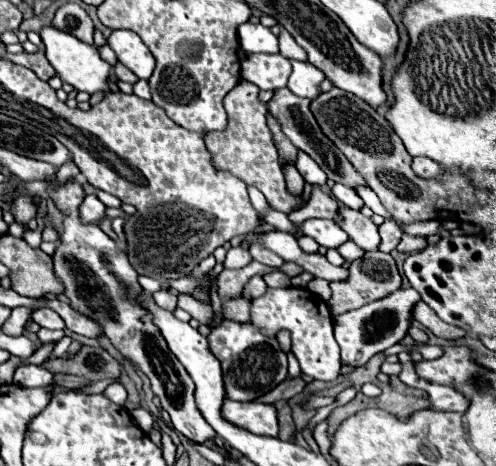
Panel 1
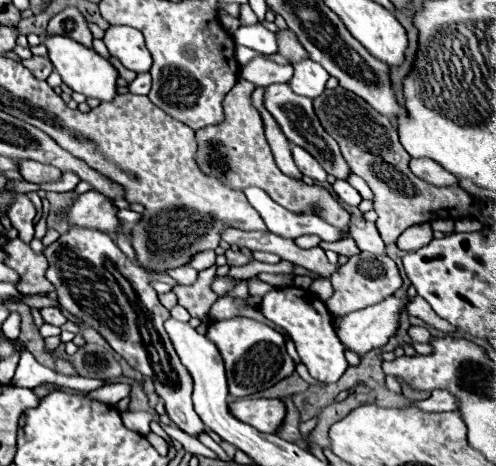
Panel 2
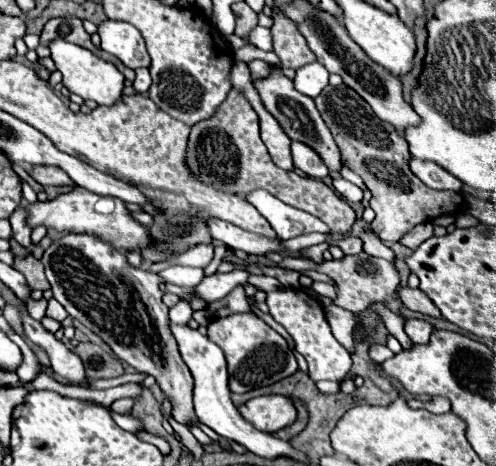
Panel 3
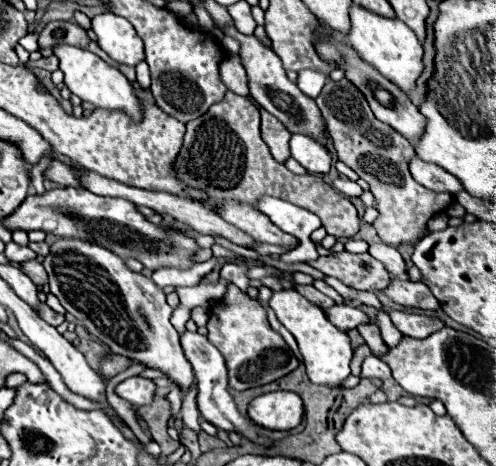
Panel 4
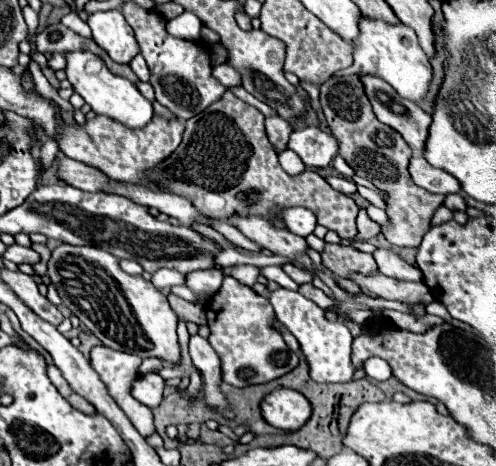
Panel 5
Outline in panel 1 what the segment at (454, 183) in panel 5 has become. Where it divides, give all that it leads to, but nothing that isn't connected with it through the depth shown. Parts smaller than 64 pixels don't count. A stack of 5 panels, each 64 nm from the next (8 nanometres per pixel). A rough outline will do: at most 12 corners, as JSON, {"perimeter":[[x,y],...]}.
{"perimeter":[[414,158],[412,170],[432,178],[442,166],[430,158]]}

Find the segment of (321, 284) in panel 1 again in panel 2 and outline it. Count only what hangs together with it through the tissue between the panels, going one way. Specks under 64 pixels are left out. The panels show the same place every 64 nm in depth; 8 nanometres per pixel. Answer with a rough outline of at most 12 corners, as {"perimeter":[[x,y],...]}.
{"perimeter":[[316,278],[310,284],[310,292],[320,300],[332,296],[330,280]]}

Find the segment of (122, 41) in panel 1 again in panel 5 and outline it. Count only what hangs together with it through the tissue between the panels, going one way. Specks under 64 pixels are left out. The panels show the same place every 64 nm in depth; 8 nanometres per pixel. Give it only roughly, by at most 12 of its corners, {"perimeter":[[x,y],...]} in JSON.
{"perimeter":[[120,10],[88,18],[96,44],[114,62],[130,64],[140,52]]}

